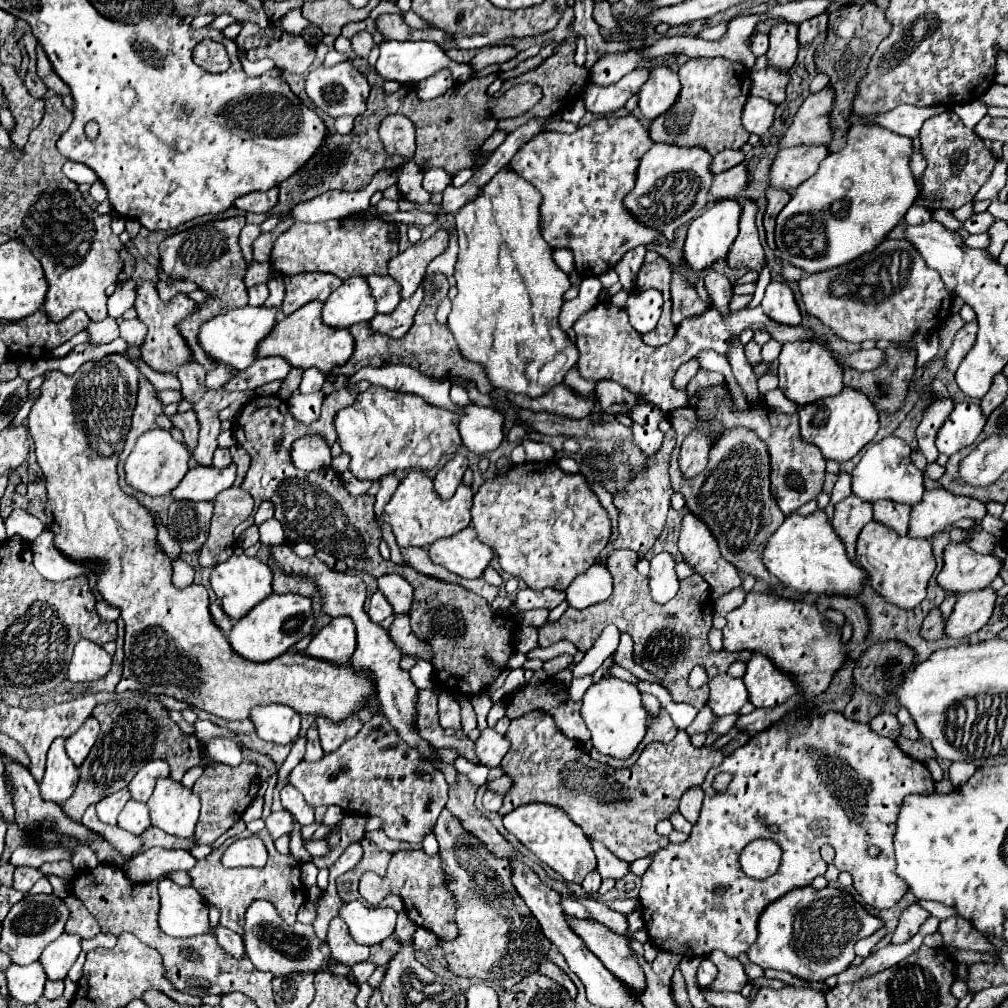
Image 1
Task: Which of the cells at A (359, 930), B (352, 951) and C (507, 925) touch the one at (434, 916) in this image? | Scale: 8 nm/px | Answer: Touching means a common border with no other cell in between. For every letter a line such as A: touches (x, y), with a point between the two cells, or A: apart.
A: touches (369, 903)
B: apart
C: touches (452, 897)

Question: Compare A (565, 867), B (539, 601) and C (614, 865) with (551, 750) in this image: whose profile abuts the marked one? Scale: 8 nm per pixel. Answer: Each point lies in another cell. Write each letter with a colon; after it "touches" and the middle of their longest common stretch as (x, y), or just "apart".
A: touches (555, 806)
B: apart
C: touches (609, 850)

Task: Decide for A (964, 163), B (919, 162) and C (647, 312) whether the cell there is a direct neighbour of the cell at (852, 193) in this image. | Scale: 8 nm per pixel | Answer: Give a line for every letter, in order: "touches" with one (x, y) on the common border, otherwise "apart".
A: touches (931, 117)
B: touches (910, 165)
C: apart

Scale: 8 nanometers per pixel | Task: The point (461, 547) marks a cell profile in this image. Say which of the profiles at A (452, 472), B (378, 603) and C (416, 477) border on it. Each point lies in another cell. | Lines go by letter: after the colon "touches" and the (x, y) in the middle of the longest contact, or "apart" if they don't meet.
A: apart
B: apart
C: touches (450, 536)

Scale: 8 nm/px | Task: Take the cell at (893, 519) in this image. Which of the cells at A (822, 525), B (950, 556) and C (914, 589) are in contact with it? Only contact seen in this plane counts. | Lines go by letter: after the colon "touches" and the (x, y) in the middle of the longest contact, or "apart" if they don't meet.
A: apart
B: apart
C: touches (889, 527)

